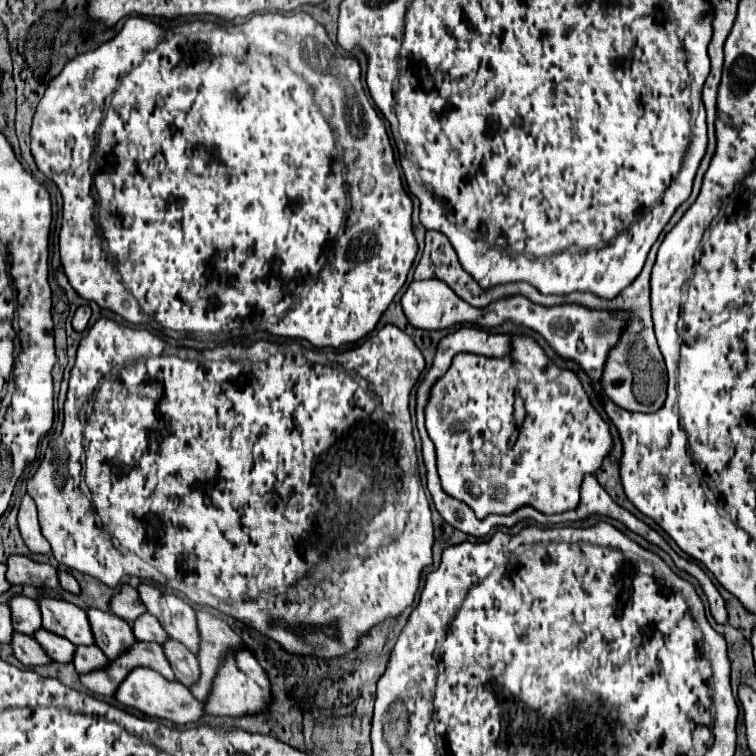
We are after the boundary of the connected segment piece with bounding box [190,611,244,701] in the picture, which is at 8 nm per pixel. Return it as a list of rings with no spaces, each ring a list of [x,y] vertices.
[[[196,611],[196,621],[198,621],[198,633],[200,633],[200,645],[198,645],[198,663],[200,663],[200,677],[196,683],[190,685],[190,691],[196,699],[204,701],[212,677],[218,669],[220,657],[224,649],[238,645],[244,647],[240,637],[230,629],[230,625],[218,617],[214,617],[210,611]]]

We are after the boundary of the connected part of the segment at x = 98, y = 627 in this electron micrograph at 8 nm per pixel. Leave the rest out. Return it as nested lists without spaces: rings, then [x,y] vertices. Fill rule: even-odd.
[[[86,609],[90,627],[92,627],[92,635],[94,635],[94,643],[100,645],[100,649],[104,649],[104,653],[108,653],[108,657],[116,657],[120,655],[124,649],[128,649],[136,639],[132,635],[132,627],[116,617],[110,611],[100,611],[100,609]]]

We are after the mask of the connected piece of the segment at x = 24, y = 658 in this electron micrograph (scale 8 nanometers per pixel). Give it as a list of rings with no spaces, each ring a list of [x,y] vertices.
[[[14,633],[12,637],[12,649],[14,649],[14,655],[20,663],[24,665],[46,665],[50,663],[50,657],[44,653],[44,649],[28,635],[22,635],[22,633]]]

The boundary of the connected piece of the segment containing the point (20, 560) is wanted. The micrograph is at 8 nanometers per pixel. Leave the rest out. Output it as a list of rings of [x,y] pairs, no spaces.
[[[10,555],[6,565],[8,565],[6,577],[12,585],[34,585],[50,589],[58,587],[56,569],[48,563],[38,563],[24,555]]]

